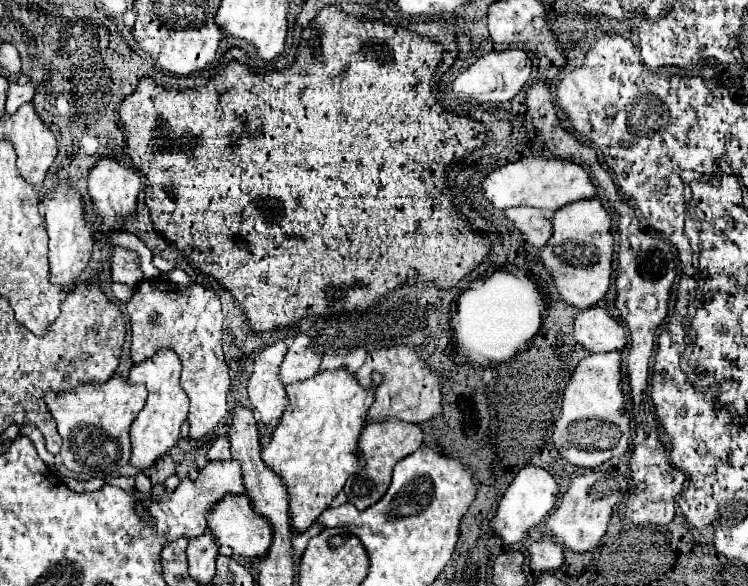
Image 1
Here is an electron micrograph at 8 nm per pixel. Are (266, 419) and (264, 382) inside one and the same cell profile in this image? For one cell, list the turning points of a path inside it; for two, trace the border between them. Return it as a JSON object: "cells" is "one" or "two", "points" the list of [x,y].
{"cells":"one","points":[[260,405]]}

